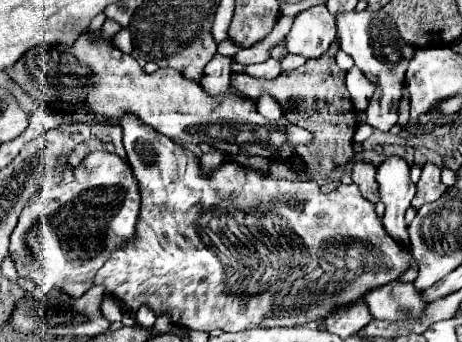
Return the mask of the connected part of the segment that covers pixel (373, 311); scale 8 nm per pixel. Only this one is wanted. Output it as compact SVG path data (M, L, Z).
M398 281L370 289L364 295L364 303L368 305L370 315L374 319L388 321L420 317L426 309L426 303L422 301L414 285L400 285Z

